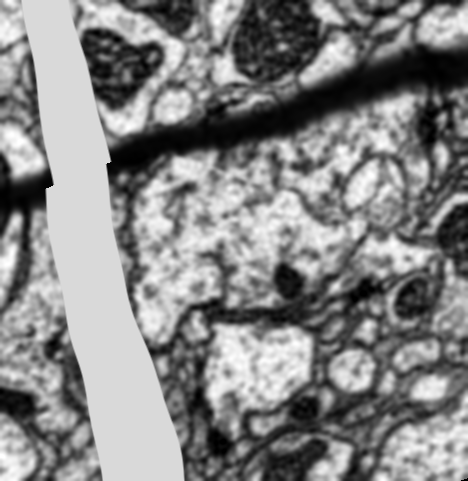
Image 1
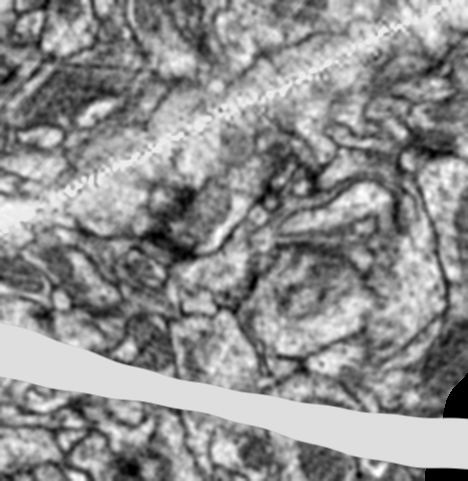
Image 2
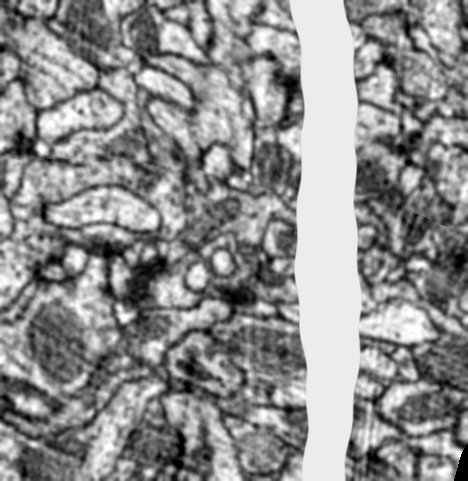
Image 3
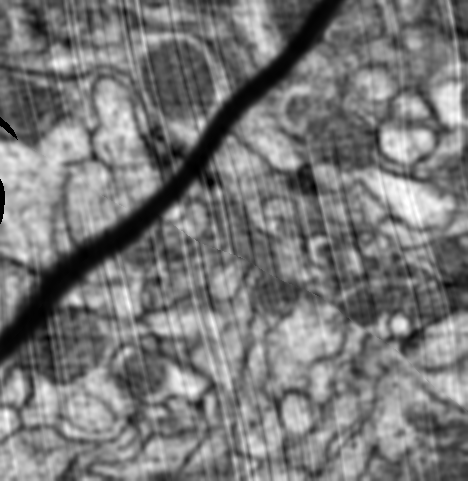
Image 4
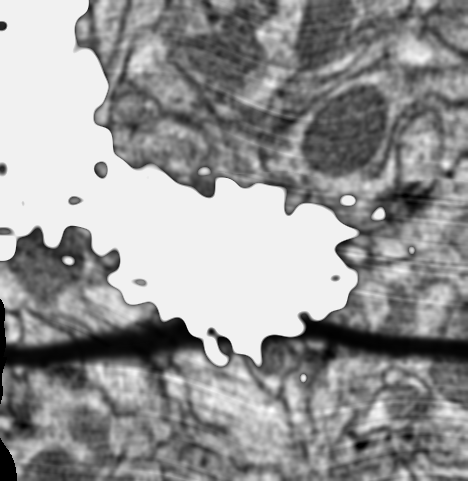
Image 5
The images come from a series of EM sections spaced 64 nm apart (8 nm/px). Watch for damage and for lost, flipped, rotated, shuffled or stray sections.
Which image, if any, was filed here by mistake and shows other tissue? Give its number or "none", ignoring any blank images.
1

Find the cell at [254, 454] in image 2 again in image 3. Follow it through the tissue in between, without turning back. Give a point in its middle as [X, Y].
[144, 28]

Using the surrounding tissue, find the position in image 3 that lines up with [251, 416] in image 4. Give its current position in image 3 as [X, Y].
[269, 61]

